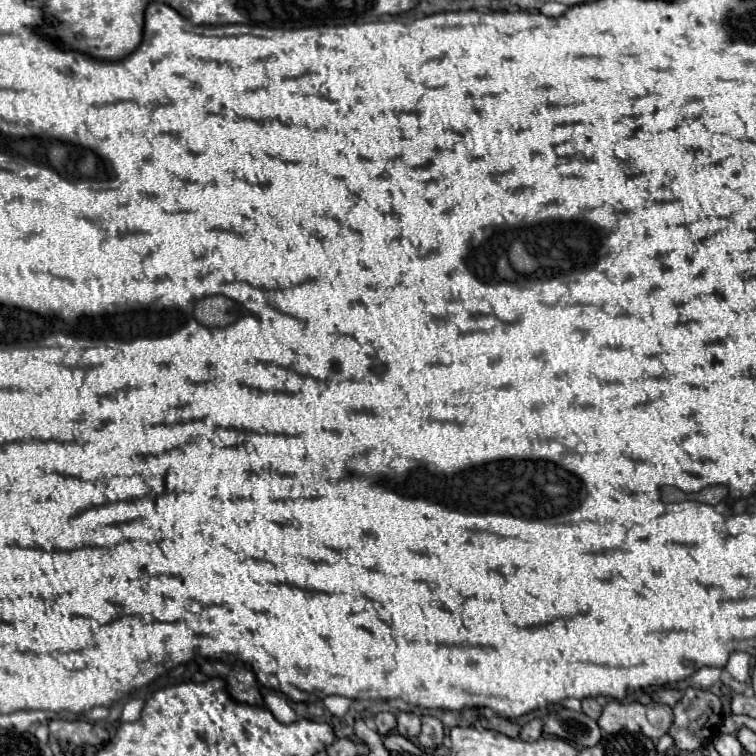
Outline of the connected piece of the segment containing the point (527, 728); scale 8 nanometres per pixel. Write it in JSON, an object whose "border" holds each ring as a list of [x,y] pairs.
{"border":[[[534,719],[534,721],[526,723],[520,731],[522,741],[536,741],[536,739],[540,739],[540,735],[542,735],[542,719]]]}

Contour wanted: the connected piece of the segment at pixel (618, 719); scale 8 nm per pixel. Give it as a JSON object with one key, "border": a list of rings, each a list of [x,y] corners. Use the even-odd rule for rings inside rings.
{"border":[[[610,701],[598,719],[598,725],[606,733],[616,733],[616,731],[630,731],[630,733],[644,733],[648,737],[660,737],[666,731],[660,727],[654,727],[648,717],[648,707],[642,703],[620,703],[620,701]]]}

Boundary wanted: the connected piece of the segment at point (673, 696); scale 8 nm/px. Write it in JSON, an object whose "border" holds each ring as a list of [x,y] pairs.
{"border":[[[658,689],[652,697],[654,697],[656,703],[664,703],[664,705],[674,707],[682,699],[682,691],[678,691],[678,689]]]}

